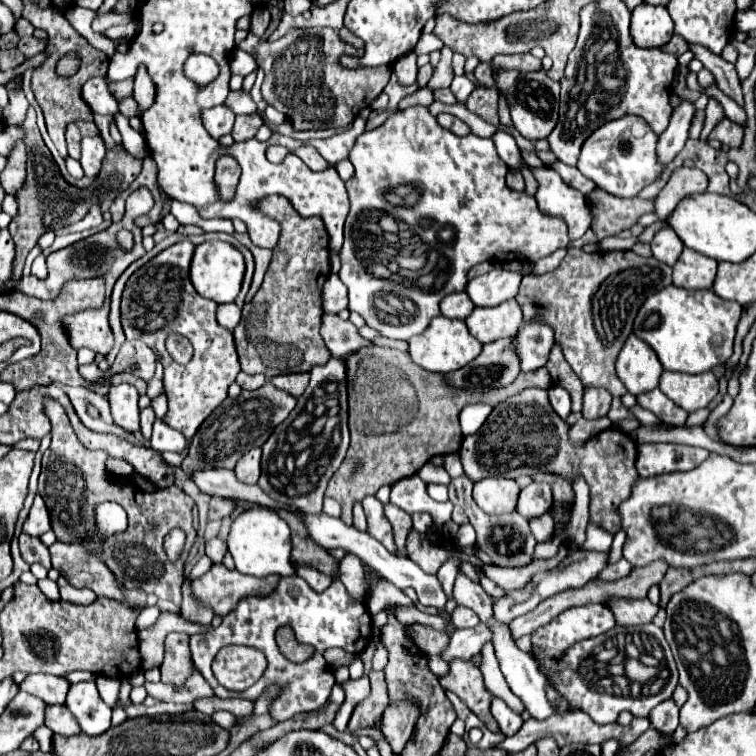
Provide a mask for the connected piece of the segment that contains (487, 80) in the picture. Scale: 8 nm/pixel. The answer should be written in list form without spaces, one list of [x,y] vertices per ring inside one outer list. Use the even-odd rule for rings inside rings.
[[[488,62],[478,64],[478,66],[476,66],[476,70],[474,70],[474,74],[476,74],[478,82],[482,82],[484,86],[496,86],[496,84],[494,84],[494,80],[492,80],[492,66],[490,66]]]

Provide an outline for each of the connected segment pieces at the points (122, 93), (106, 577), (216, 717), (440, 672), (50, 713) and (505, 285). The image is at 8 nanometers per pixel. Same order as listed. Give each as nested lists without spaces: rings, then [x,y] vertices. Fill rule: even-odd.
[[[106,78],[106,82],[110,82],[110,91],[120,100],[126,96],[132,96],[134,79],[127,79],[120,82],[113,82]]]
[[[54,542],[50,546],[50,556],[52,568],[58,570],[72,586],[90,588],[98,596],[128,604],[116,576],[108,570],[108,566],[104,566],[102,560],[90,556],[80,544]]]
[[[218,711],[212,715],[212,720],[220,727],[229,729],[236,723],[236,718],[233,714],[227,711]]]
[[[439,655],[429,657],[429,667],[438,678],[442,678],[444,674],[448,674],[448,664]]]
[[[48,706],[46,708],[46,726],[54,734],[62,734],[62,736],[80,734],[80,726],[78,726],[78,722],[74,722],[74,716],[70,714],[70,710],[66,706]]]
[[[494,268],[488,274],[482,274],[468,282],[466,294],[474,302],[474,306],[498,306],[510,298],[516,298],[522,274],[510,272],[504,268]]]

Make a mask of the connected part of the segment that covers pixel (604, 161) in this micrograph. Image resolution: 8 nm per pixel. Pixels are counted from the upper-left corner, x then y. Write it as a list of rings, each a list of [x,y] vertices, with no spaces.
[[[622,116],[600,126],[582,146],[578,170],[596,182],[598,188],[620,198],[634,198],[638,192],[654,182],[664,166],[656,158],[658,136],[652,132],[648,122],[640,116]]]

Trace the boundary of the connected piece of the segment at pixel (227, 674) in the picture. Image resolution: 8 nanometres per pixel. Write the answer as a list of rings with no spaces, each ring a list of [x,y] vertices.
[[[226,646],[212,664],[216,680],[232,692],[250,688],[266,670],[266,656],[250,646]]]

